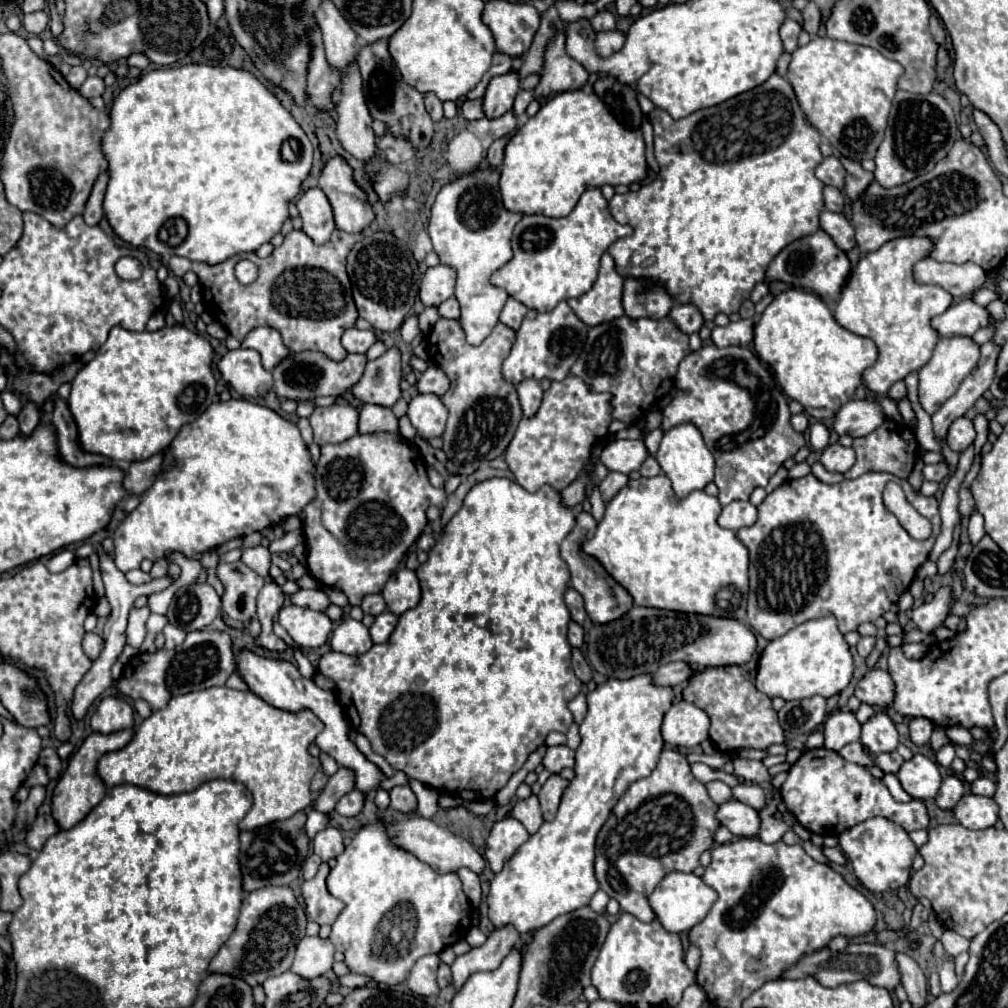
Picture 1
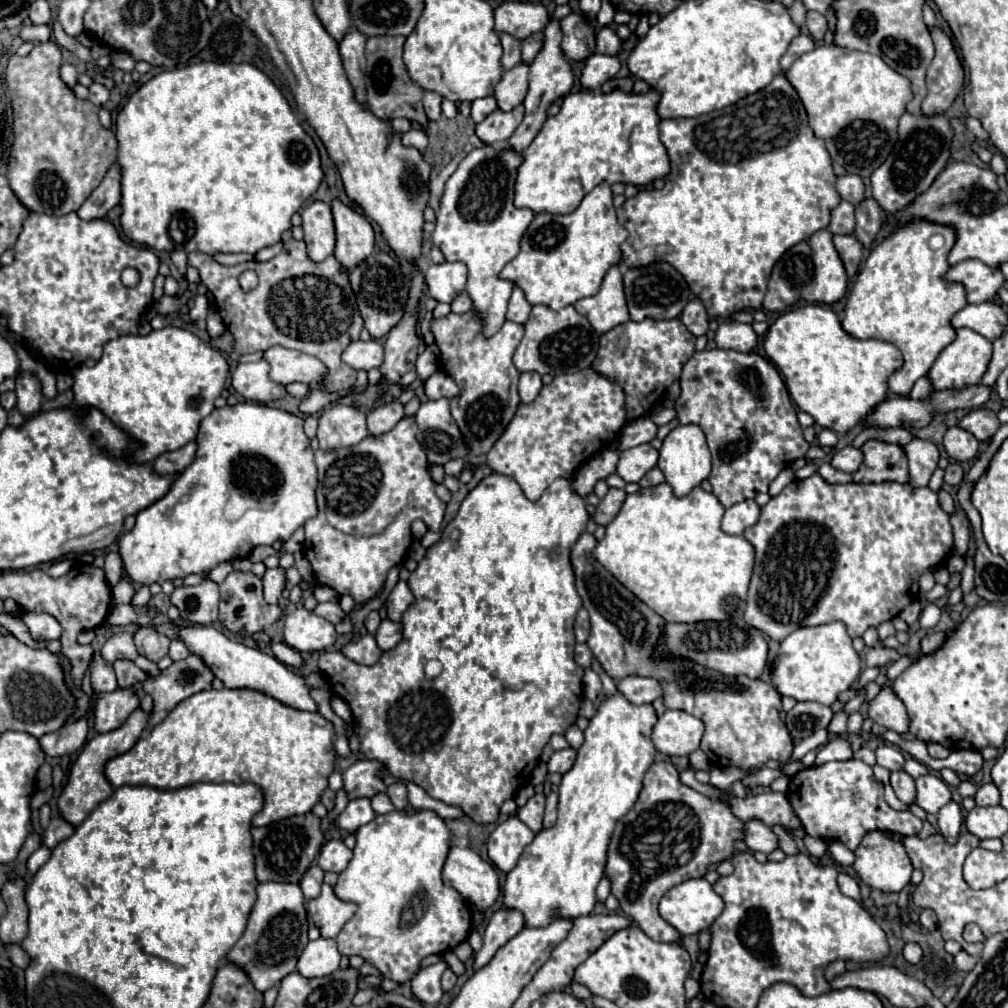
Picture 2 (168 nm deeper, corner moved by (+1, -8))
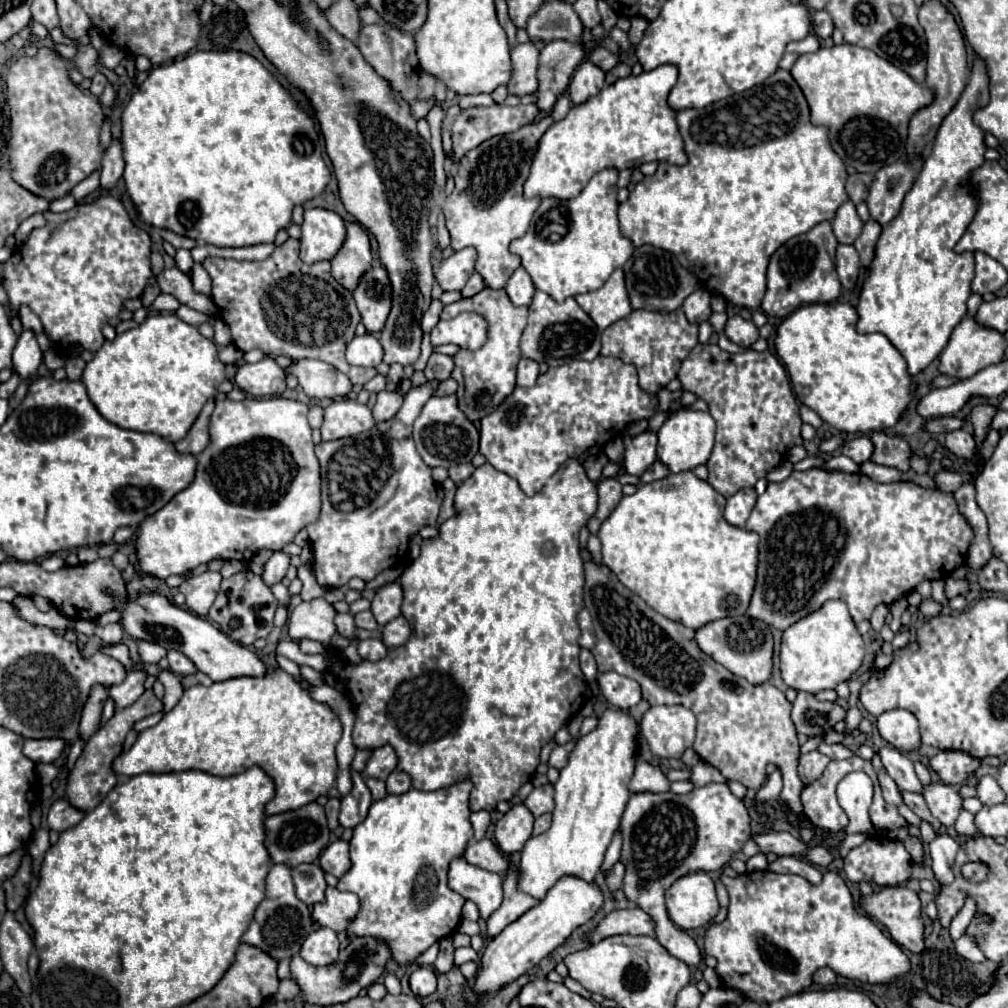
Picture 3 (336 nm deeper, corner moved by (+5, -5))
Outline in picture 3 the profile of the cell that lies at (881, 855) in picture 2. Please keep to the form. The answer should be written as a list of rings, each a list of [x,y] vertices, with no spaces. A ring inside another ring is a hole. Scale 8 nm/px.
[[[871,836],[861,846],[857,846],[855,850],[851,850],[845,856],[843,870],[851,882],[867,880],[877,886],[899,886],[909,880],[911,866],[913,866],[913,860],[911,860],[909,852],[905,850],[903,842],[895,842],[895,840],[889,840],[883,836]]]

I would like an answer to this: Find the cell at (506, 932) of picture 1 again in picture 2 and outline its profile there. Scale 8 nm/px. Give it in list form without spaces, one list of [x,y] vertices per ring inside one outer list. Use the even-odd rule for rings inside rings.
[[[513,909],[495,911],[483,933],[483,947],[479,953],[475,953],[473,971],[483,969],[493,959],[497,949],[501,949],[509,939],[513,939],[523,927],[525,927],[525,921],[519,911],[513,911]]]

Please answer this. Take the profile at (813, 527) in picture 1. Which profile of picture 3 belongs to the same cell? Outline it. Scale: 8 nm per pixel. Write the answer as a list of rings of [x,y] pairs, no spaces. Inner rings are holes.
[[[811,468],[811,470],[803,470],[803,472],[793,472],[787,480],[783,482],[769,482],[765,494],[761,494],[757,498],[757,504],[745,524],[747,530],[753,530],[761,536],[759,542],[759,570],[757,570],[757,584],[755,584],[755,592],[751,598],[751,606],[747,610],[747,614],[751,618],[763,620],[765,624],[777,628],[777,630],[785,630],[791,624],[795,624],[797,620],[805,618],[807,614],[811,614],[813,610],[821,608],[825,600],[843,600],[849,606],[851,618],[855,622],[867,620],[871,618],[871,612],[875,610],[877,604],[891,604],[897,598],[901,598],[903,594],[911,592],[921,580],[939,580],[939,578],[949,578],[951,572],[957,566],[965,564],[967,558],[967,550],[971,546],[973,540],[973,528],[967,524],[965,516],[959,512],[957,508],[957,500],[953,494],[947,494],[939,488],[923,488],[917,486],[913,482],[891,482],[891,484],[879,484],[873,482],[871,478],[867,478],[865,474],[845,474],[845,472],[835,472],[835,470],[825,470],[825,468]]]

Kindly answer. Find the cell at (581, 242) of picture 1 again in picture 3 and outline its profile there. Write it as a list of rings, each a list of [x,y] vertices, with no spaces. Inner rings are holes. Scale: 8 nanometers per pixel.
[[[599,170],[579,196],[571,200],[545,198],[537,208],[525,236],[511,242],[511,252],[521,256],[537,290],[563,302],[569,296],[599,290],[615,268],[621,268],[635,246],[621,234],[617,220],[617,176],[619,170]]]

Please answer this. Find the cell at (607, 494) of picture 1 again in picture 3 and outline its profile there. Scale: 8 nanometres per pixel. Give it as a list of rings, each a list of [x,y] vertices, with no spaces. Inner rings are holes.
[[[605,478],[603,482],[599,482],[599,508],[595,512],[595,516],[589,520],[587,528],[591,534],[599,532],[601,522],[613,512],[613,508],[617,506],[617,502],[623,498],[621,492],[621,484],[615,478]]]

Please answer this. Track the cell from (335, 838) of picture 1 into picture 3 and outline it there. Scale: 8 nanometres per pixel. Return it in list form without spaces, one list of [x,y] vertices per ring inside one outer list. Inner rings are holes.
[[[335,840],[333,844],[329,844],[321,858],[319,864],[325,872],[331,872],[333,876],[341,878],[349,868],[351,868],[351,860],[349,860],[349,842],[345,840]]]

